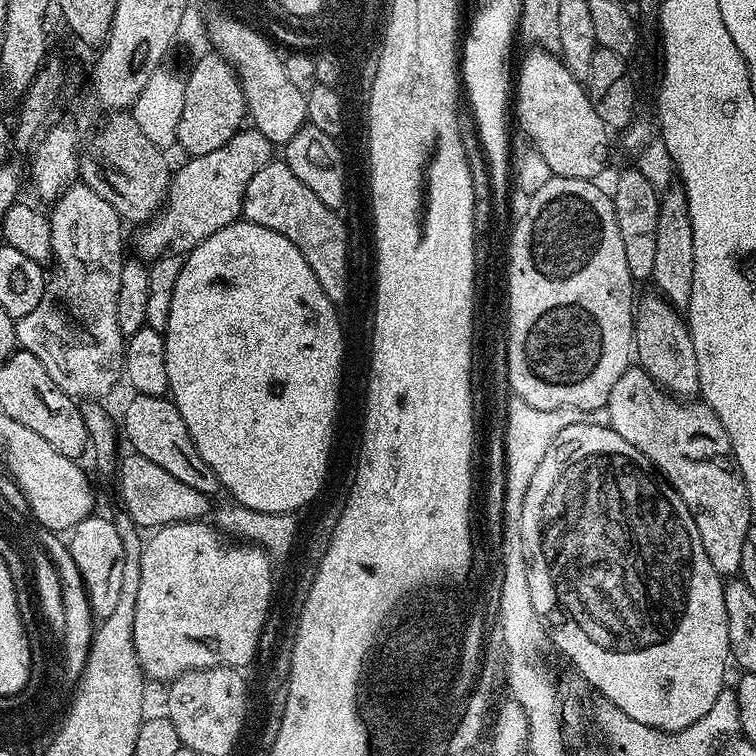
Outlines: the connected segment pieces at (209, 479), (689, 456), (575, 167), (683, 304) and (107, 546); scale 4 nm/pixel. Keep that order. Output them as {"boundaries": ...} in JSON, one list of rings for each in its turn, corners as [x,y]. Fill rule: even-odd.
{"boundaries":[[[[139,394],[133,395],[133,397],[133,400],[124,408],[124,424],[122,420],[122,432],[123,435],[124,432],[128,435],[128,440],[132,443],[131,451],[142,458],[150,458],[150,462],[162,466],[162,470],[174,474],[174,478],[178,478],[178,482],[186,482],[186,486],[191,486],[193,490],[209,494],[219,493],[221,486],[218,482],[218,474],[214,474],[214,470],[210,470],[210,466],[206,466],[206,458],[202,458],[202,454],[198,454],[198,446],[194,446],[194,442],[190,438],[190,430],[186,430],[186,422],[182,422],[182,414],[171,399]]],[[[633,366],[626,370],[626,374],[622,374],[622,378],[618,378],[618,382],[614,382],[614,390],[610,390],[606,406],[610,410],[610,427],[622,434],[622,438],[626,438],[626,442],[630,442],[634,450],[641,452],[680,495],[682,502],[686,502],[686,510],[690,510],[694,526],[698,526],[698,538],[702,538],[702,550],[706,550],[710,566],[714,566],[714,570],[722,578],[732,578],[740,571],[742,545],[746,542],[746,534],[754,526],[754,513],[750,510],[746,482],[734,458],[726,426],[718,422],[718,414],[714,414],[709,404],[692,403],[696,402],[681,402],[665,392],[652,381],[648,372],[639,366]]],[[[530,50],[520,64],[520,77],[514,80],[514,116],[520,119],[520,128],[528,135],[527,143],[546,160],[553,176],[582,178],[595,181],[596,175],[608,164],[608,136],[610,129],[598,118],[598,110],[588,97],[588,89],[575,80],[559,55],[551,51]]],[[[672,186],[660,197],[657,245],[651,283],[656,283],[655,291],[663,296],[671,307],[677,310],[687,309],[690,290],[694,290],[694,230],[683,187]]],[[[99,514],[87,516],[82,522],[78,522],[78,526],[70,529],[66,543],[69,554],[73,556],[75,565],[81,572],[81,582],[84,583],[85,594],[88,596],[91,615],[97,621],[102,621],[116,609],[122,591],[124,550],[122,538],[118,538],[116,521],[109,517],[107,520]]]]}

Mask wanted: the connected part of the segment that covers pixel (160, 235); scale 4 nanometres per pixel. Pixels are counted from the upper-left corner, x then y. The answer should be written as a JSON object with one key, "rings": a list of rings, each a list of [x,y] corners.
{"rings":[[[248,126],[236,132],[226,146],[218,146],[218,150],[210,154],[185,159],[185,164],[171,173],[162,211],[151,222],[139,225],[135,255],[151,262],[157,256],[187,254],[210,238],[210,234],[236,223],[244,210],[244,195],[250,178],[273,156],[273,144],[257,128]]]}

